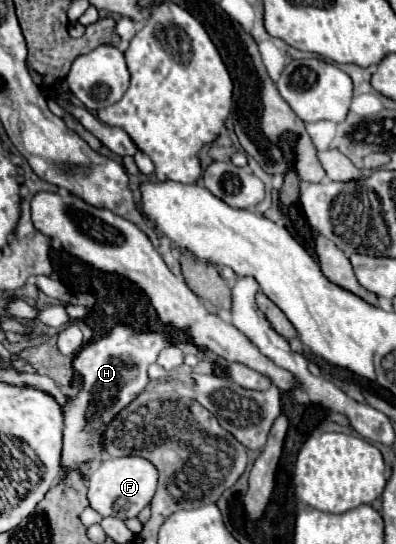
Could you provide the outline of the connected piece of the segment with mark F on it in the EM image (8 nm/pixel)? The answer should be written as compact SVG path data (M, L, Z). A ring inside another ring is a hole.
M122 456L104 460L96 470L92 470L88 480L88 500L90 506L102 516L132 518L148 506L156 494L158 470L156 466L142 456Z

